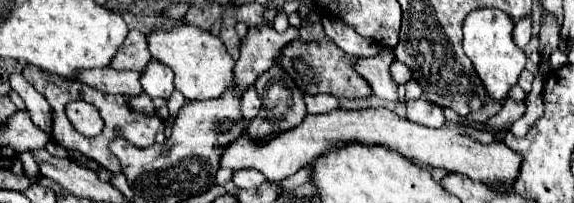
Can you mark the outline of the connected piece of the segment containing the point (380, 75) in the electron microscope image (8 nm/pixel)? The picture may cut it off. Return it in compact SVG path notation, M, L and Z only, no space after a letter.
M381 48L381 54L373 58L357 58L353 66L359 72L359 76L371 86L373 94L377 94L379 98L397 102L397 84L391 80L391 74L389 74L389 64L393 60L395 60L395 54L391 50Z

